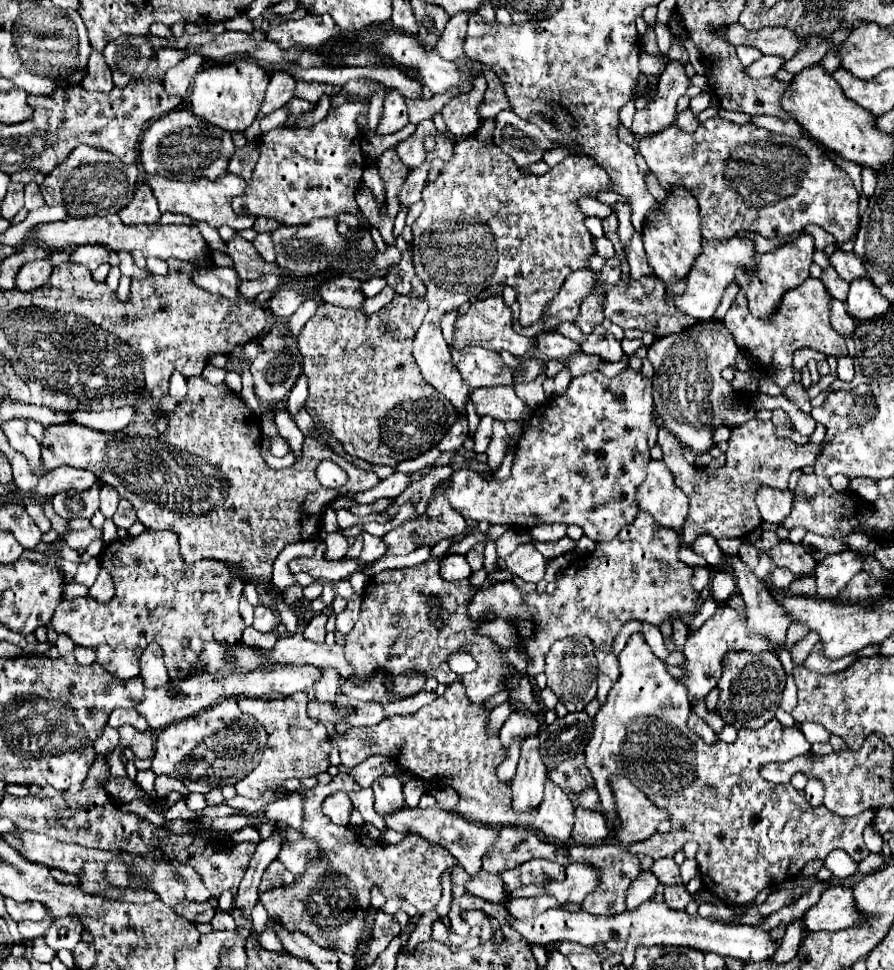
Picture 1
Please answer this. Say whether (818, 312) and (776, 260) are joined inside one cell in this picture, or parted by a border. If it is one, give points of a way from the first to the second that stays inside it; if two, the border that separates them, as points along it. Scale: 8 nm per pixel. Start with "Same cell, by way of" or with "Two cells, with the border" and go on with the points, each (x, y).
Two cells, with the border (771, 317), (776, 312), (777, 305), (780, 305), (781, 297), (788, 290), (800, 286), (810, 277)

